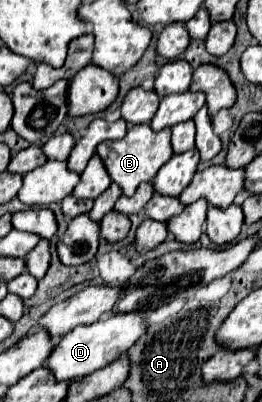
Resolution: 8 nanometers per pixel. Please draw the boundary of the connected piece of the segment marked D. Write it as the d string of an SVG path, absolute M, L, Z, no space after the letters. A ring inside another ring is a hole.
M141 312L107 314L91 326L73 328L53 348L45 366L51 370L51 374L55 376L57 382L73 382L73 380L83 378L99 368L105 368L107 364L115 362L125 350L129 350L135 344L135 340L145 332L143 318L145 318L145 314L141 314Z

